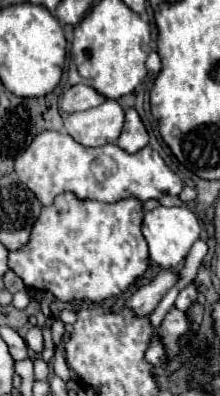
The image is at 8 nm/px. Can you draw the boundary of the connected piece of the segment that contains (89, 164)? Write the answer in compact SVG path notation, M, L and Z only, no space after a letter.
M64 132L38 134L26 152L16 160L16 174L44 206L52 204L54 196L68 190L82 200L90 198L100 202L116 202L134 196L146 202L150 198L162 198L164 194L178 196L184 188L184 182L150 146L136 154L128 154L116 144L106 144L104 148L84 148Z

